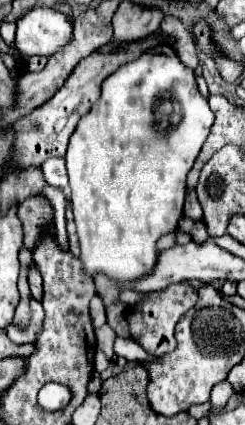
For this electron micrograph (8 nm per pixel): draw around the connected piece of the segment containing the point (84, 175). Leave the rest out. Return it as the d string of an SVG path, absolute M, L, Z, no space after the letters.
M170 45L152 47L150 51L142 53L138 59L122 65L118 71L114 71L102 83L102 95L100 95L98 103L94 103L90 113L80 119L76 131L70 137L68 151L66 151L66 169L68 169L68 177L70 177L70 189L72 189L72 211L74 211L74 223L76 223L78 243L80 243L80 261L82 261L82 271L88 277L94 279L96 275L102 273L108 279L114 279L118 285L130 285L138 279L144 279L144 277L152 275L152 271L156 267L156 261L158 261L156 243L162 235L172 233L178 227L178 221L182 217L182 207L184 207L184 195L186 195L186 175L188 175L190 167L194 165L194 159L200 153L200 147L210 133L212 121L214 121L214 115L208 107L208 101L200 95L200 91L196 87L194 71L180 63L180 59L176 57L176 53L172 51Z

